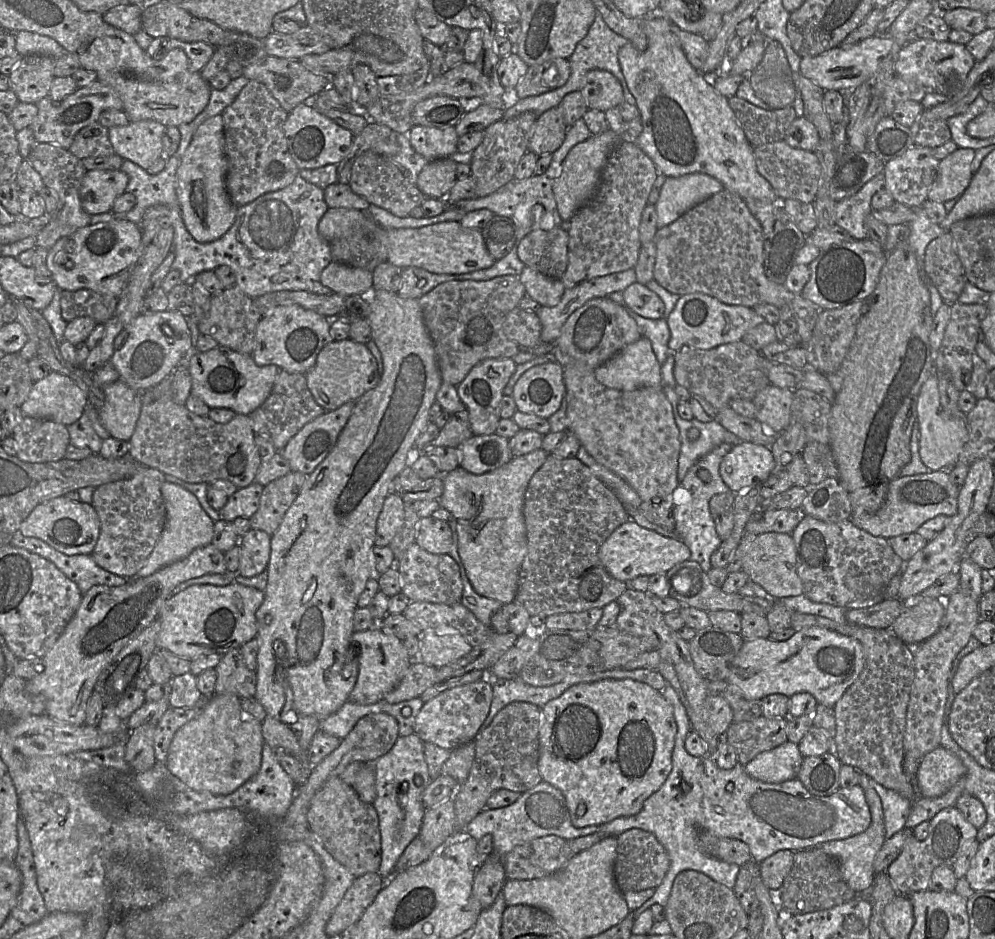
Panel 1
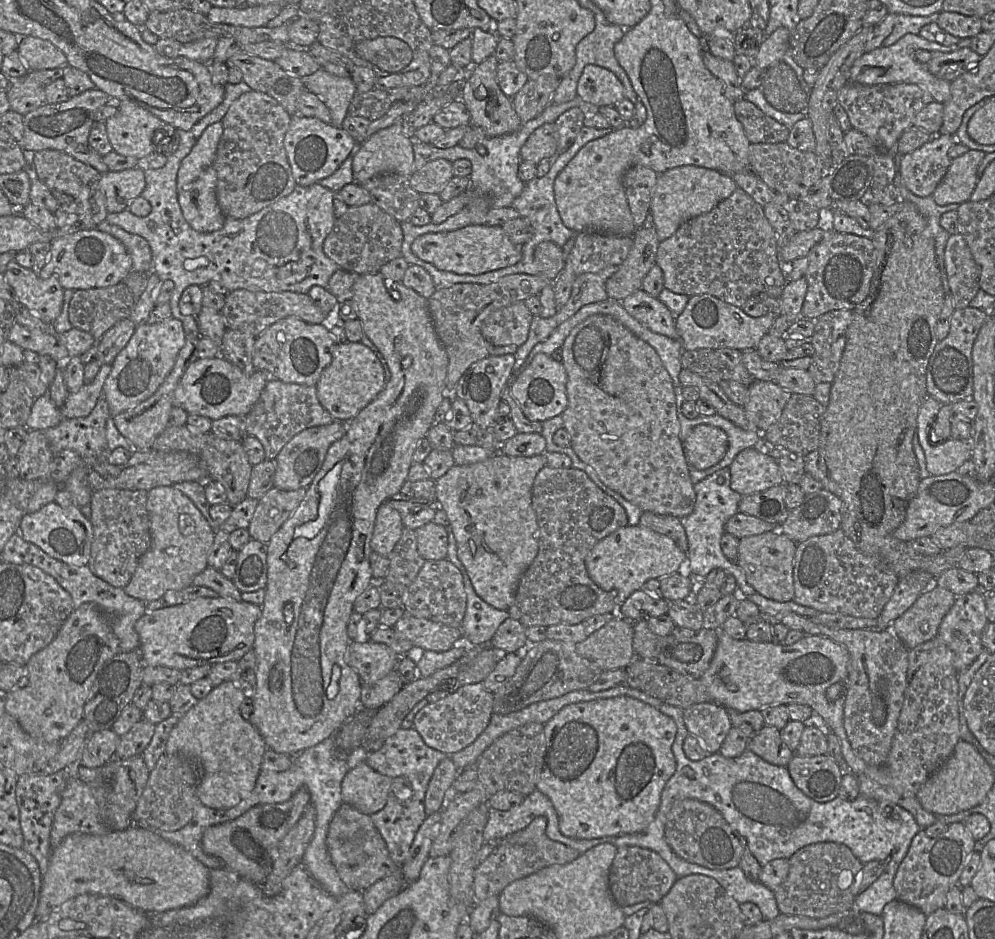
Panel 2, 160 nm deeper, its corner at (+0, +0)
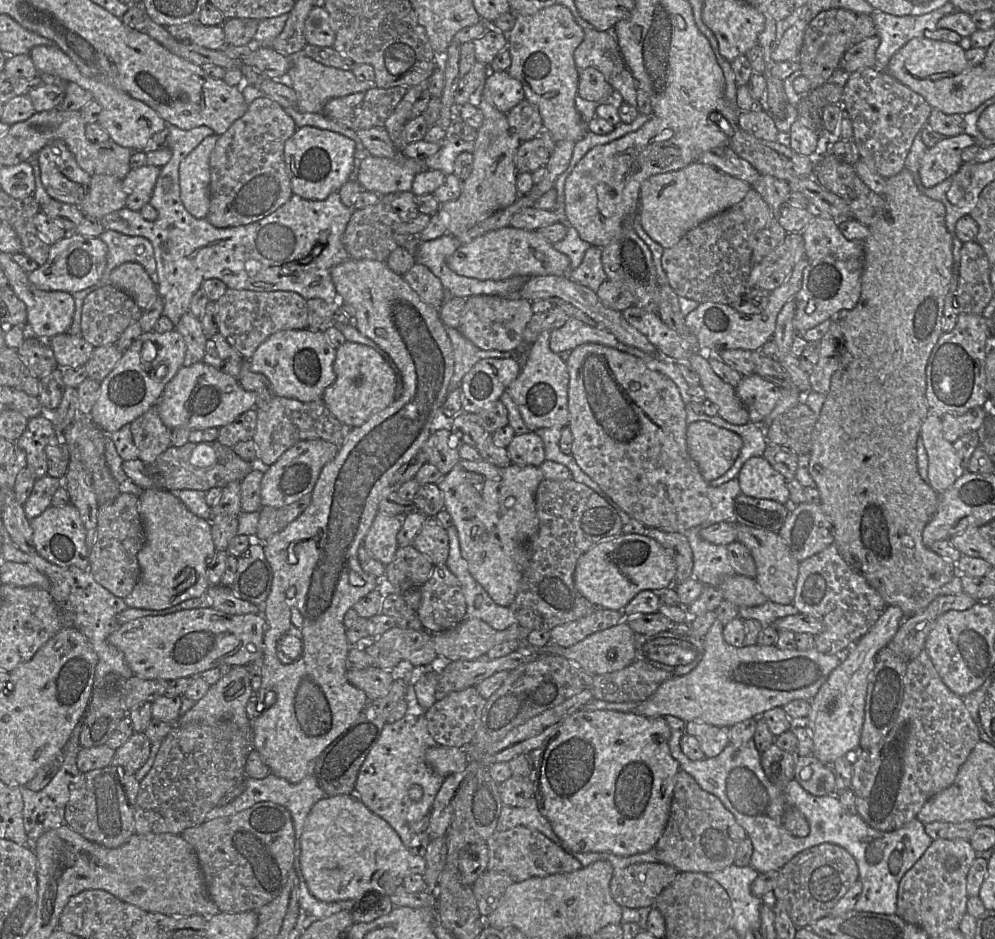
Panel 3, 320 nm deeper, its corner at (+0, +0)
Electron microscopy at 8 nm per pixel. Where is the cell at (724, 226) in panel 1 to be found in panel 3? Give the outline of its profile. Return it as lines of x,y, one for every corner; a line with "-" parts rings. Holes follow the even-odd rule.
751,188
742,201
733,205
732,207
722,211
721,213
701,222
694,228
687,231
677,244
670,248
666,248
663,251
661,263
662,267
667,275
669,284
673,291
680,296
684,296
693,299
699,303
702,302
717,302
722,304
731,305
746,289
756,288
749,287
749,277
752,269
773,249
775,249
785,238
786,232
783,227
779,224
775,214
772,212
768,204
762,199
762,197

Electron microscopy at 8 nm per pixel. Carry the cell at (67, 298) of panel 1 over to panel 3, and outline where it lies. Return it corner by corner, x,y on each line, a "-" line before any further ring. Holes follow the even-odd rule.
112,284
103,285
90,292
83,303
81,334
94,347
115,344
132,323
139,321
142,309
125,291

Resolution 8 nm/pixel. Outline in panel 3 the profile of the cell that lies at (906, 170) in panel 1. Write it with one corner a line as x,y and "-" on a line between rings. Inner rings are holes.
963,133
944,137
935,146
927,148
920,161
919,177
921,184
934,187
954,175
961,167
962,151
976,144
976,140

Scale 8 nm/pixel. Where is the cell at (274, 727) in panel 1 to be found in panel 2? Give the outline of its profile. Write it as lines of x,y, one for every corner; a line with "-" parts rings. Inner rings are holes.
299,789
283,803
253,806
232,821
207,827
201,839
202,850
219,858
226,869
241,878
261,885
271,872
282,839
300,819
309,802
308,791

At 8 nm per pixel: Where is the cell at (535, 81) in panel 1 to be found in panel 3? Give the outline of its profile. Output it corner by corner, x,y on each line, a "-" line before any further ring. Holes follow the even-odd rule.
526,98
506,115
511,131
521,142
530,140
543,131
543,123
538,107

